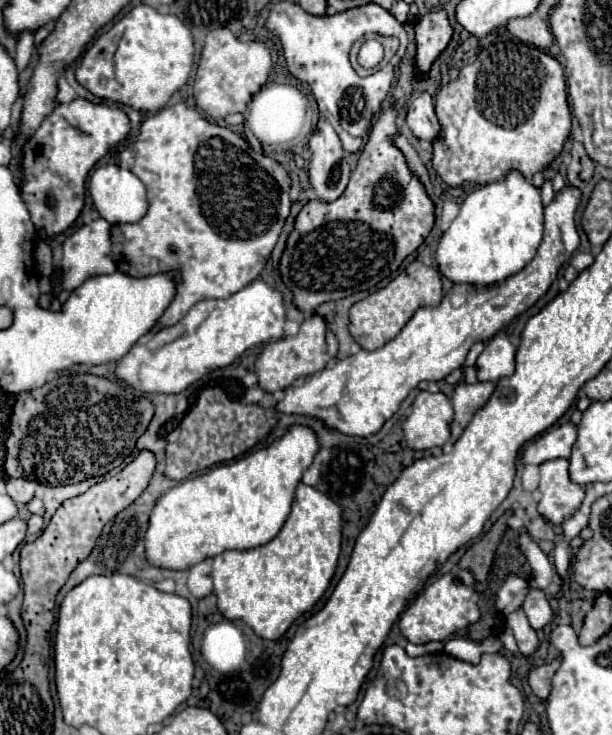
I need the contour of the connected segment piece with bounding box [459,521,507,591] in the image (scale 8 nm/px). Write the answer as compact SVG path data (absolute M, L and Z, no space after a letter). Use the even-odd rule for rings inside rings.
M503 521L493 523L493 527L481 537L481 541L473 543L465 551L465 555L461 557L461 561L459 561L461 569L469 569L475 575L479 591L483 591L487 587L487 573L491 569L495 549L497 549L497 545L499 545L505 529L507 529L507 523L503 523Z

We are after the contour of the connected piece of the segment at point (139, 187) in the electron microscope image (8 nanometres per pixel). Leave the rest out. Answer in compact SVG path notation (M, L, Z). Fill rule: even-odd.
M105 165L93 171L89 177L89 193L93 197L93 203L99 211L99 215L109 221L111 225L117 223L135 223L147 213L147 195L145 185L127 169L121 169L117 165Z

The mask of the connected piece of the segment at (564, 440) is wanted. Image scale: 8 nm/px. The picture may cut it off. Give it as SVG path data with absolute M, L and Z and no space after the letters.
M563 423L559 427L549 429L533 443L529 443L521 459L523 463L533 463L533 465L545 463L549 459L559 459L559 457L569 459L575 439L577 439L577 427L573 423Z

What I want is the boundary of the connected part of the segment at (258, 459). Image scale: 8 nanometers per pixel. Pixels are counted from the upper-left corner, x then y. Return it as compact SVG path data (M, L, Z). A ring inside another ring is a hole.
M291 425L287 433L277 441L273 441L269 447L255 449L249 455L243 455L241 459L217 465L207 473L177 483L157 501L149 517L149 529L145 533L145 549L149 563L165 569L187 569L197 565L205 557L215 557L227 549L243 551L269 543L289 517L293 493L303 473L313 463L317 451L319 451L319 441L311 427Z

